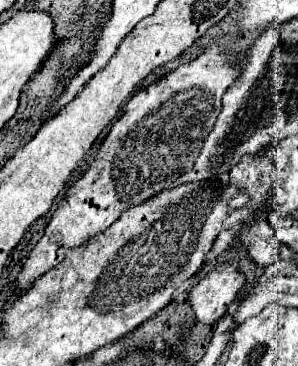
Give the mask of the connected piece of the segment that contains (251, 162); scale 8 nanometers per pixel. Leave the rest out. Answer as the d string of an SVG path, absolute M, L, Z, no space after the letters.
M272 150L248 154L244 160L240 160L240 164L230 170L230 182L244 188L244 192L236 194L228 202L228 206L242 208L248 200L252 200L252 214L256 214L260 204L266 202L268 192L272 188L270 170L272 170Z

